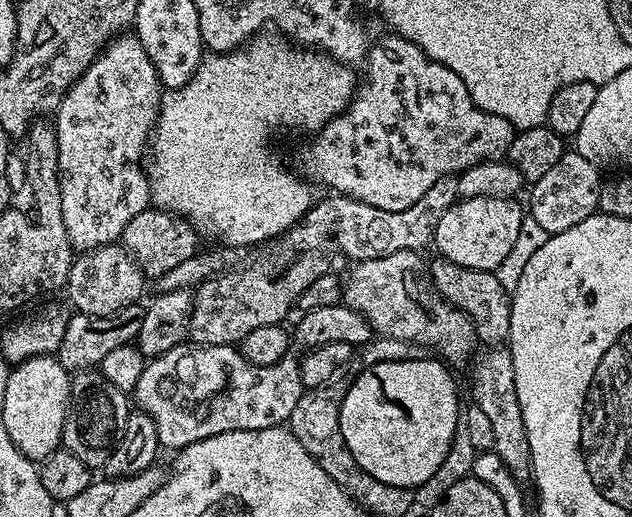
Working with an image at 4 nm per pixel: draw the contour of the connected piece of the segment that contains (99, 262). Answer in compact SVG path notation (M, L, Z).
M120 245L97 247L94 251L78 254L69 270L67 292L73 302L72 310L91 317L107 317L127 309L127 305L141 303L147 280L139 265Z

